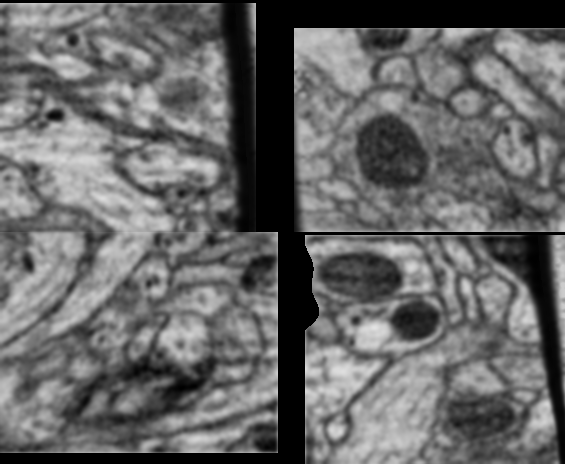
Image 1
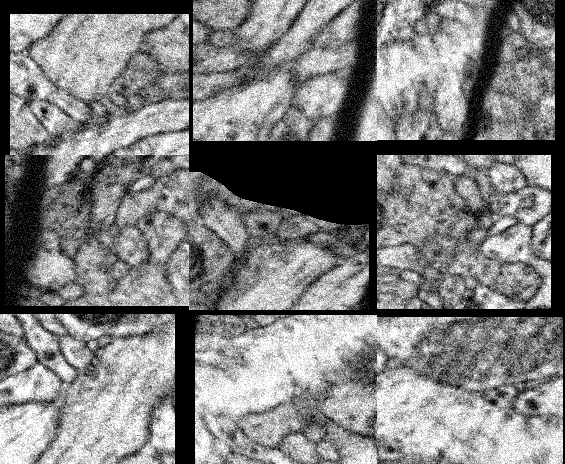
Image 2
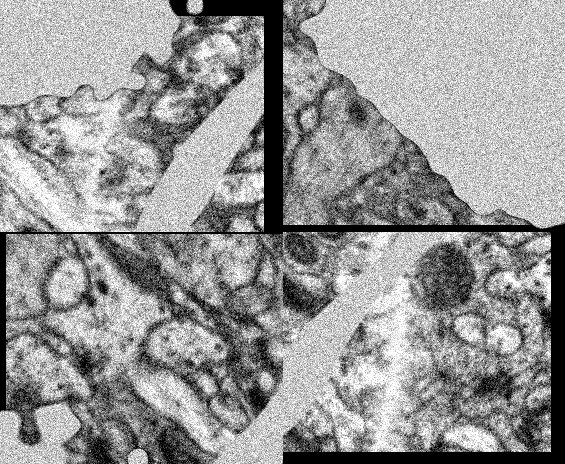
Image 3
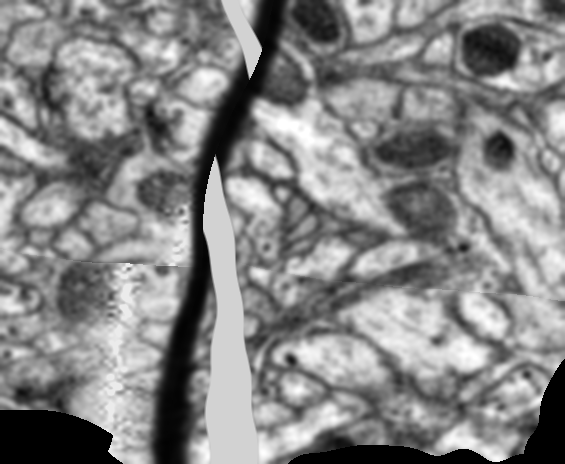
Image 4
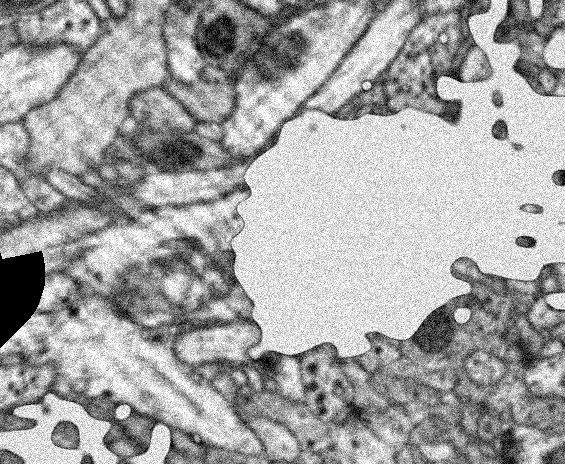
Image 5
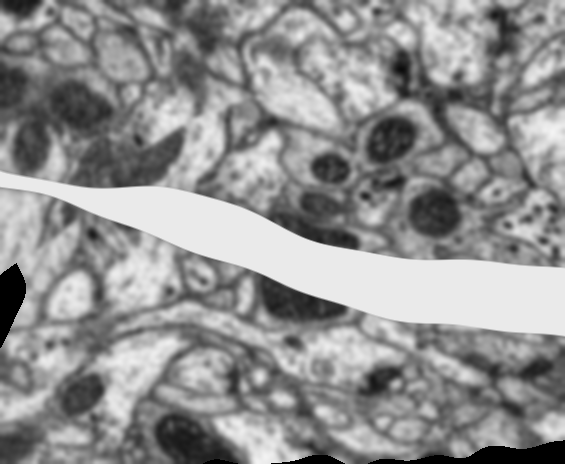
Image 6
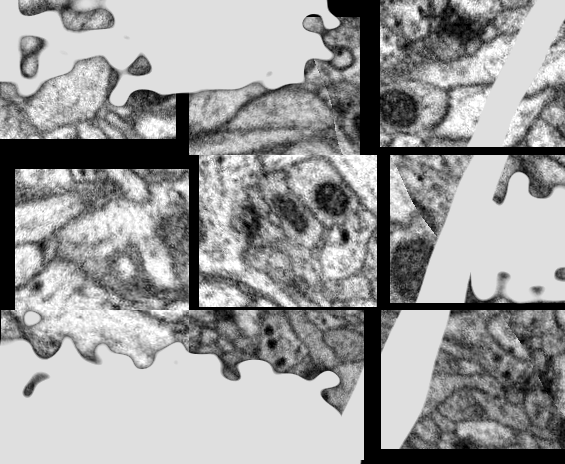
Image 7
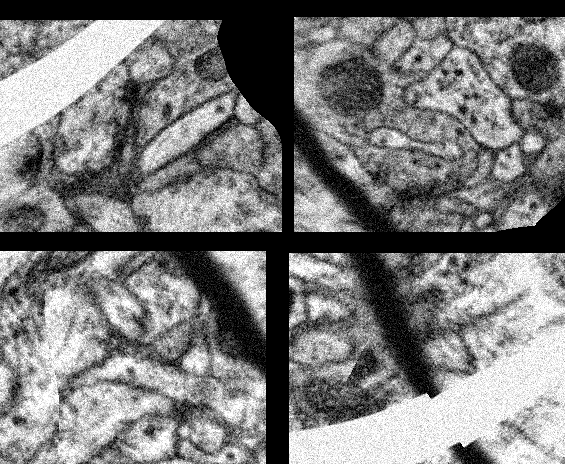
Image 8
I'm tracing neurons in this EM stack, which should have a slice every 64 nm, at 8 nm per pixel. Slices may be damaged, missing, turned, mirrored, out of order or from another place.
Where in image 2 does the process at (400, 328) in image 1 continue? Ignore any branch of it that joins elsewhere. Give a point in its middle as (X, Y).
(40, 385)

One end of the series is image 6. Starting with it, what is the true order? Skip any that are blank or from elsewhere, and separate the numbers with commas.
6, 8, 4, 3, 1, 7, 5, 2

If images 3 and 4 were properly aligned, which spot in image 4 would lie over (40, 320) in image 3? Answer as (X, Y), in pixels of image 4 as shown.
(525, 354)

